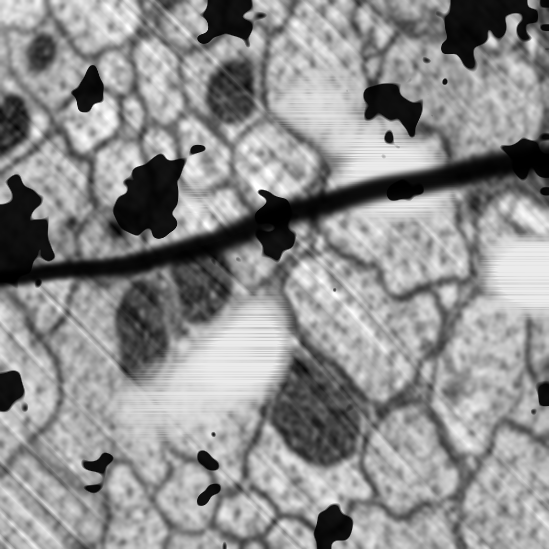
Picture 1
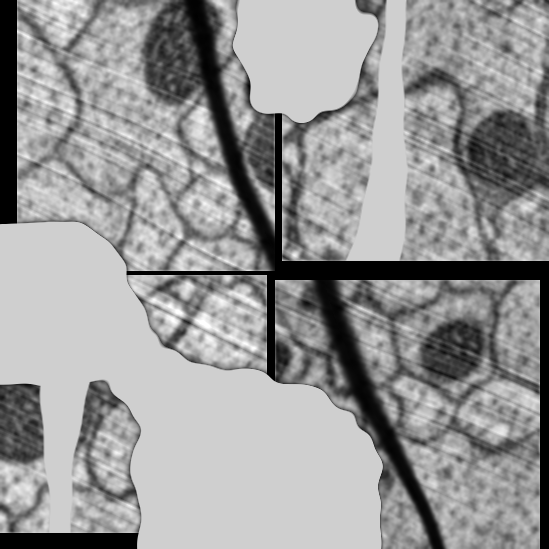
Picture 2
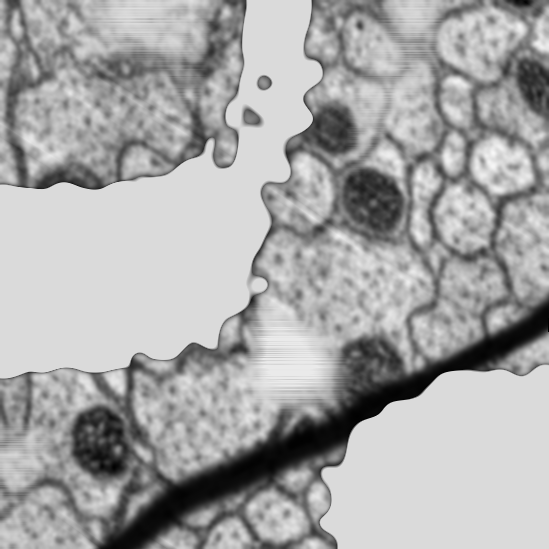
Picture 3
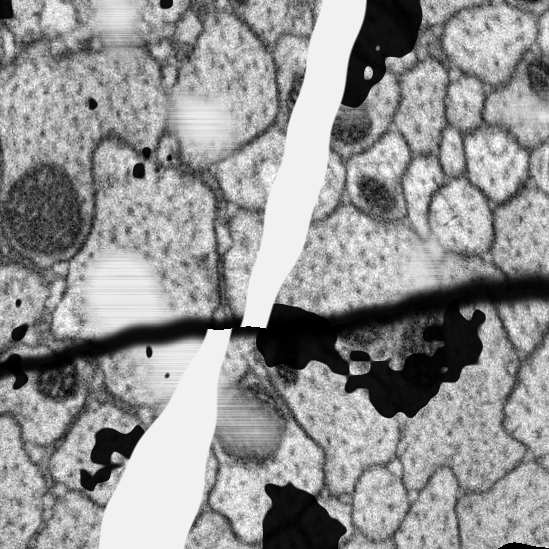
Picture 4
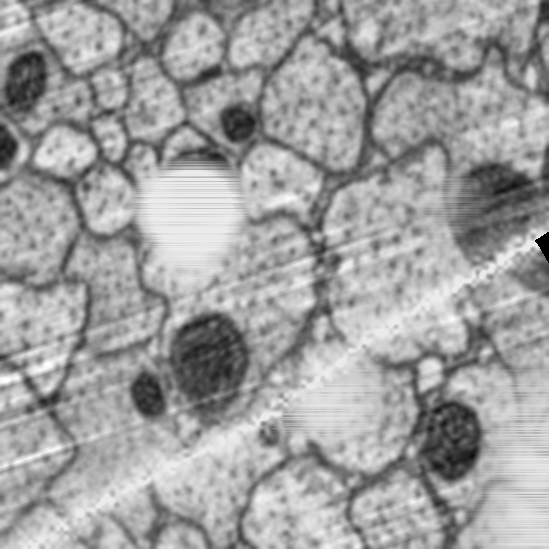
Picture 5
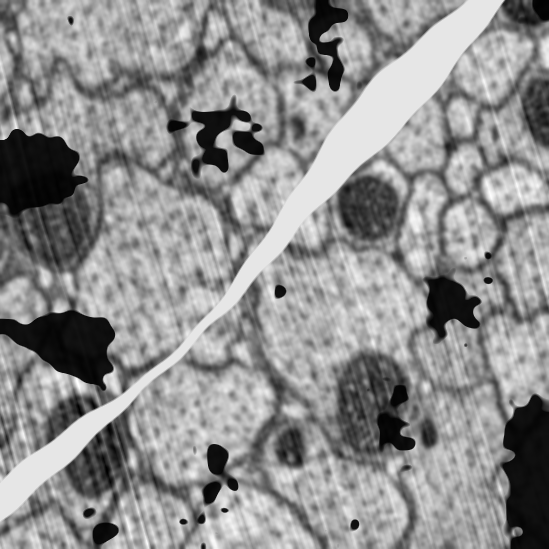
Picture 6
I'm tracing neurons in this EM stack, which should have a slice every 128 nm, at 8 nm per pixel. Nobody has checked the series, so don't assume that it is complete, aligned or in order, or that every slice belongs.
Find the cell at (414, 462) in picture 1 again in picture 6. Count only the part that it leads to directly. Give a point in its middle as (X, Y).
(146, 530)

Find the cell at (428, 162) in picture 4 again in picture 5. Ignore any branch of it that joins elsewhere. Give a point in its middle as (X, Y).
(142, 165)

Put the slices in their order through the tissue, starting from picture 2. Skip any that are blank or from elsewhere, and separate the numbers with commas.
2, 1, 4, 3, 5, 6

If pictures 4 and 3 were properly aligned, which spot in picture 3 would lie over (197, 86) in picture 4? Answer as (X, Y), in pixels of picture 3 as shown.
(216, 83)

